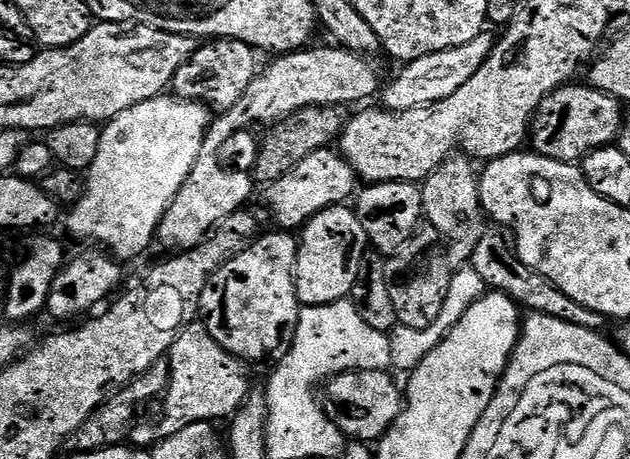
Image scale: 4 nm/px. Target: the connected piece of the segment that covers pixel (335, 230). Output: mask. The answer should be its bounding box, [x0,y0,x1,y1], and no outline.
[296,205,368,306]

